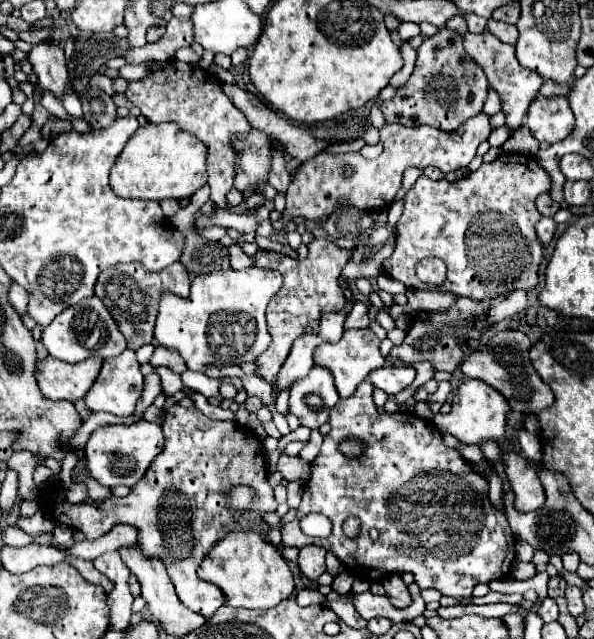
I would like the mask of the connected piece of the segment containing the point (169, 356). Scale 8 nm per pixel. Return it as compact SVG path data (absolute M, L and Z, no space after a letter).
M157 347L155 349L155 353L153 353L153 357L151 357L151 365L153 367L169 367L171 371L175 371L177 375L181 375L183 371L187 371L187 367L185 367L185 361L177 355L177 351L169 351L169 349L165 349L165 347Z

